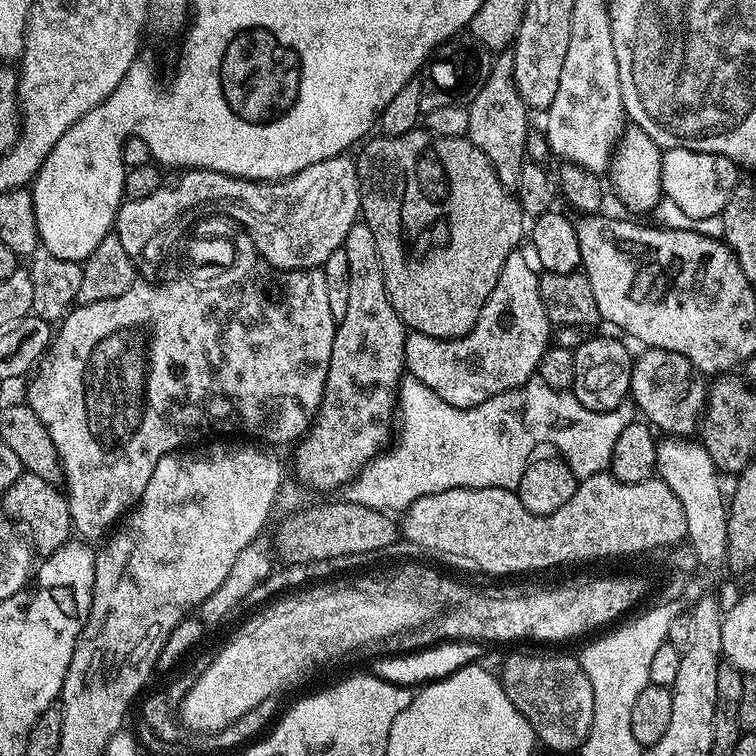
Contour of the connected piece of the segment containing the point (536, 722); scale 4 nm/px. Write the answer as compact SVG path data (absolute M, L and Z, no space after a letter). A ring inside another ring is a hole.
M508 656L504 661L505 670L501 674L500 685L506 690L506 698L514 702L518 714L530 722L536 731L537 741L544 744L552 752L576 752L583 749L586 738L590 734L590 726L594 722L594 690L590 686L590 678L586 678L586 670L582 670L579 659L572 656Z

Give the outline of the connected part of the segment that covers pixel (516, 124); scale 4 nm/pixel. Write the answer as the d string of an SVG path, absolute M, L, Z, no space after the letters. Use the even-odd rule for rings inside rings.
M505 50L493 59L486 86L478 90L478 98L467 105L467 110L470 114L468 140L474 142L474 146L478 146L478 150L482 150L486 158L490 158L504 187L515 189L522 166L526 162L530 110L524 105L522 94L518 94L518 86L514 82L514 58L511 51Z

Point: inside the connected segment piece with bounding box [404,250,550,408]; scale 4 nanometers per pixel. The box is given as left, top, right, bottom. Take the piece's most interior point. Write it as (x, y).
(502, 351)

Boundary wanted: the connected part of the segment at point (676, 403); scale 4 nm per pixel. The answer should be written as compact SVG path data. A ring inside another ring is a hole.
M649 347L641 352L644 353L637 355L632 362L631 403L653 429L661 433L664 431L668 436L691 437L692 431L695 428L697 431L702 424L704 405L708 398L705 377L690 361L682 358L682 354Z

